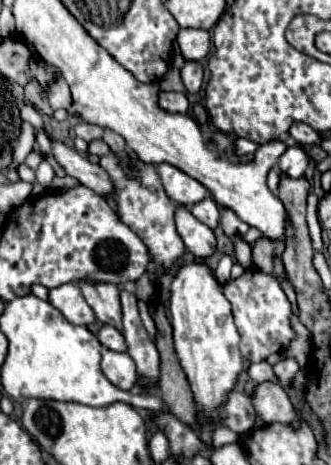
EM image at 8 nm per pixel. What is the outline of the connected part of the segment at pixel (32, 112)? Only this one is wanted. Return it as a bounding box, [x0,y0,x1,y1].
[20,103,46,131]

